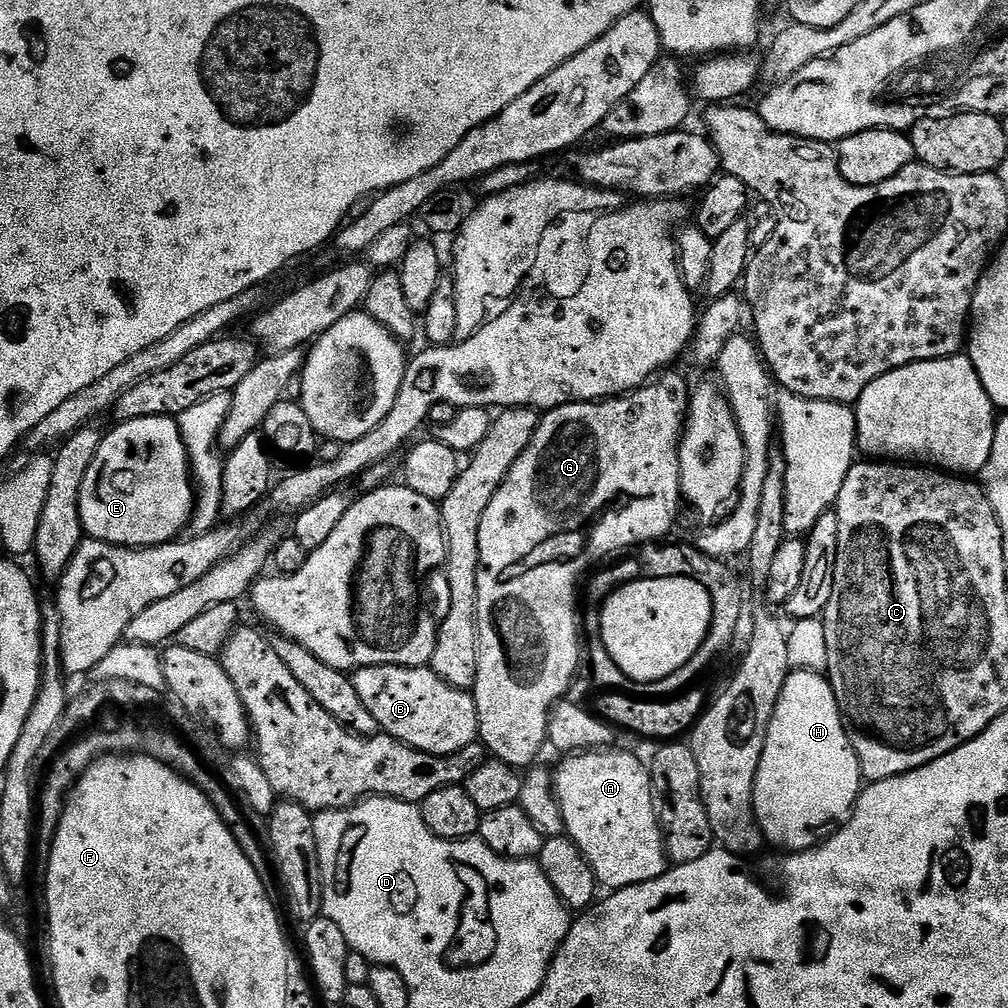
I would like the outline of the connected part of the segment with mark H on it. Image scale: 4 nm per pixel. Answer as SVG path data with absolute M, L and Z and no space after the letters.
M792 670L781 688L776 709L765 734L765 746L753 790L753 806L756 808L756 818L765 841L776 847L773 849L788 852L804 852L807 848L815 848L821 839L820 831L823 828L843 826L852 817L852 807L861 791L860 763L844 729L836 695L827 675Z

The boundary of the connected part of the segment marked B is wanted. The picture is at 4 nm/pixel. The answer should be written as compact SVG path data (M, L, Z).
M366 666L351 673L354 690L362 698L362 706L374 714L380 732L414 750L435 756L449 756L462 746L477 743L480 734L476 698L471 691L455 688L438 678L431 667Z

